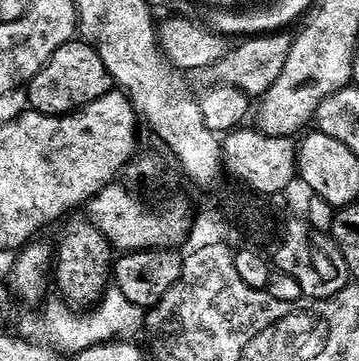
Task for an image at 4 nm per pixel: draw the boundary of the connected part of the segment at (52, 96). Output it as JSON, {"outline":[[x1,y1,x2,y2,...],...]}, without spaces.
{"outline":[[72,38,68,44,62,44,37,70,37,74,25,85,27,103,34,111,44,112,47,116,62,116,64,112,73,112,84,104,101,98,112,91,113,81,105,68,105,62,95,53,90,43]]}

